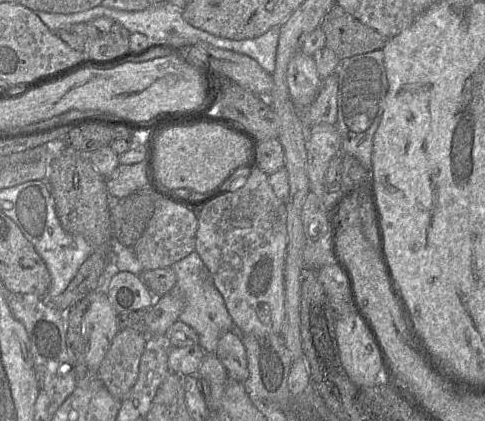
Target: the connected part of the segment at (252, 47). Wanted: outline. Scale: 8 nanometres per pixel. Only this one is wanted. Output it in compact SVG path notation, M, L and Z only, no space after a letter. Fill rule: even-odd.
M273 27L253 39L232 40L218 37L205 31L199 38L190 38L197 43L208 43L212 46L244 54L254 59L266 72L273 74L276 66L276 53L279 41L279 27Z

